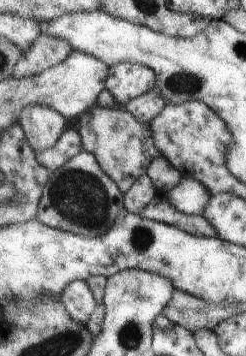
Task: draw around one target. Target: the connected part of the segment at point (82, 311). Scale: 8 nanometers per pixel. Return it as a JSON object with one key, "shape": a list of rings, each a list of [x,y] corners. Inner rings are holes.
{"shape":[[[76,280],[61,296],[73,318],[81,324],[89,324],[100,302],[89,281]]]}

